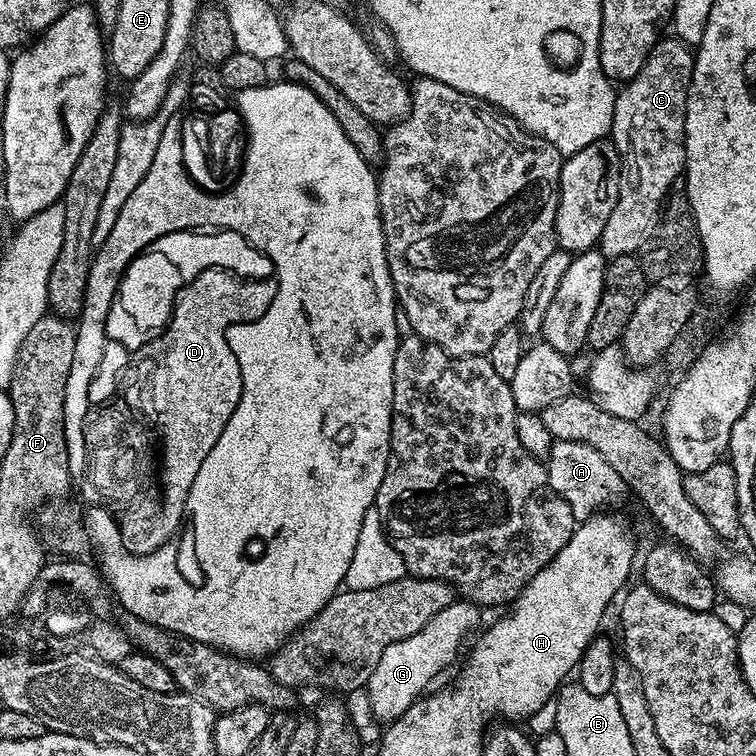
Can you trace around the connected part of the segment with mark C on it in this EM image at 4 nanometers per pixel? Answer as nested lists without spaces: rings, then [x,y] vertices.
[[[661,38],[650,50],[640,73],[627,81],[616,93],[610,139],[620,152],[620,193],[614,206],[614,214],[610,214],[610,219],[606,221],[606,230],[602,230],[598,245],[599,252],[606,258],[639,253],[645,238],[656,230],[660,210],[666,197],[673,191],[672,183],[681,179],[684,170],[686,102],[695,61],[693,49],[689,45],[675,38]]]

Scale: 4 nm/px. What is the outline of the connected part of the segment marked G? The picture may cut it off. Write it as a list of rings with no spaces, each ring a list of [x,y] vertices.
[[[463,599],[446,606],[418,634],[410,634],[410,638],[402,638],[402,642],[394,642],[394,646],[386,646],[382,658],[378,658],[378,666],[374,666],[374,674],[370,674],[366,685],[370,698],[370,710],[374,710],[374,718],[381,722],[398,719],[415,700],[421,699],[429,691],[428,683],[443,668],[448,668],[456,660],[464,639],[477,631],[476,623],[480,620],[481,609],[477,605]]]

